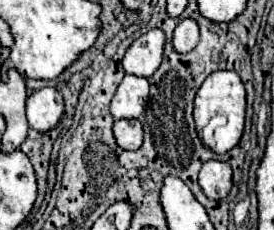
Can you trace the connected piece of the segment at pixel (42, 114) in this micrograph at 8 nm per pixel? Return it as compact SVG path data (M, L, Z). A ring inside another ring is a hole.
M45 87L45 89L35 91L27 99L29 127L37 129L41 133L53 129L59 123L63 111L65 111L65 103L63 103L63 97L61 97L59 89Z

